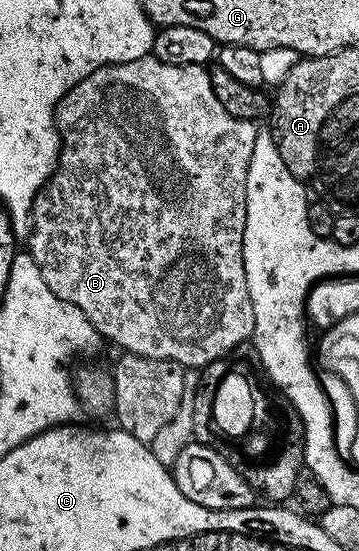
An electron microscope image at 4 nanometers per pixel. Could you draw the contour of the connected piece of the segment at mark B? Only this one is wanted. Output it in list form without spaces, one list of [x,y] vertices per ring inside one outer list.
[[[152,53],[139,57],[135,61],[123,61],[122,63],[108,63],[105,67],[95,69],[83,81],[75,84],[71,90],[59,101],[57,106],[57,132],[61,138],[61,155],[57,159],[57,167],[53,171],[53,176],[46,181],[45,186],[38,191],[33,202],[33,217],[27,236],[28,254],[32,255],[35,265],[39,265],[39,273],[43,273],[43,281],[47,281],[51,293],[55,297],[63,297],[63,301],[71,301],[95,325],[95,329],[100,333],[102,340],[114,343],[121,347],[122,352],[131,355],[142,355],[143,357],[155,357],[156,359],[173,359],[180,367],[200,369],[215,362],[217,359],[225,359],[228,351],[236,349],[240,343],[248,344],[253,337],[255,329],[255,309],[251,305],[251,293],[247,289],[247,277],[245,276],[245,266],[243,265],[243,229],[247,221],[247,169],[251,165],[251,149],[255,149],[257,136],[259,134],[258,124],[251,119],[236,119],[219,105],[219,97],[215,97],[215,89],[211,85],[211,77],[205,67],[199,65],[167,65],[159,61]]]

